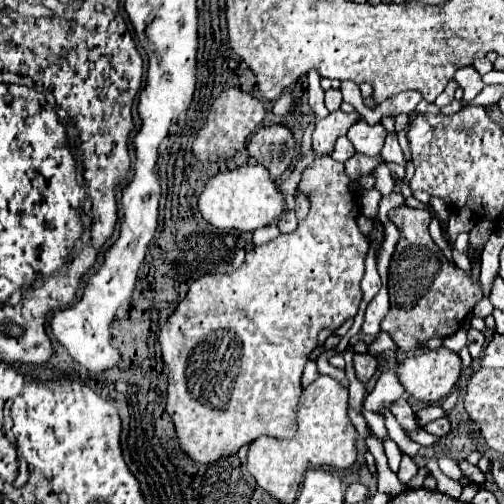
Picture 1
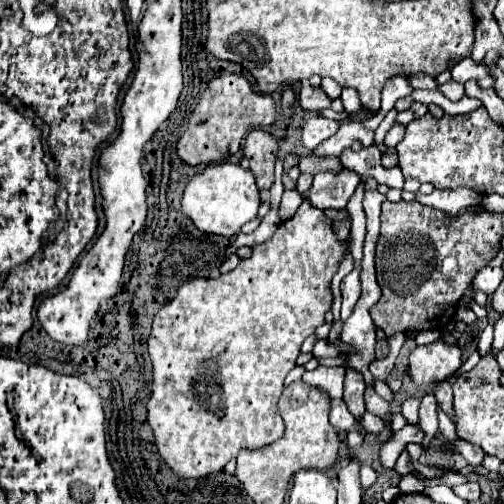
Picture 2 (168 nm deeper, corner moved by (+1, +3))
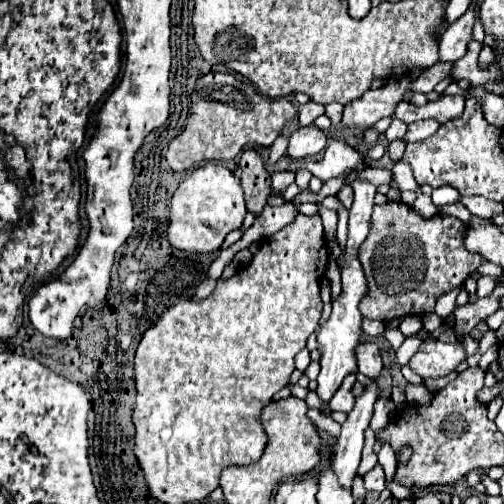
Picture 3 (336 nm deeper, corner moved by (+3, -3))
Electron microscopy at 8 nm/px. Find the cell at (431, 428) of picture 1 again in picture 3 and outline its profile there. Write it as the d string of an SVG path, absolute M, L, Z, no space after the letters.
M377 464L371 472L367 472L367 474L363 476L363 482L365 482L365 488L367 488L367 490L383 492L383 490L385 490L385 474L383 474L383 468Z

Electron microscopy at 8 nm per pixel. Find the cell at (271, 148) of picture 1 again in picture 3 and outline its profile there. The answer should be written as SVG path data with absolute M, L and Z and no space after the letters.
M245 150L241 154L239 170L241 170L239 180L241 180L241 188L245 192L247 210L251 214L259 216L271 194L271 176L265 170L265 164L255 150Z

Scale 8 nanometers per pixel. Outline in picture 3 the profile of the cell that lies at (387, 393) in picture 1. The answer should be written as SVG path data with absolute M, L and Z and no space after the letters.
M363 342L359 344L359 348L355 350L355 356L359 360L359 372L365 374L365 376L379 376L381 370L383 370L383 364L381 364L381 352L379 352L379 346L375 342Z

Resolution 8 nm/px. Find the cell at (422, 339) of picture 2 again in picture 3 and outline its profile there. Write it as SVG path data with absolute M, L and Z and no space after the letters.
M407 337L403 344L395 351L396 358L400 366L407 365L409 360L417 352L421 345L421 340L416 337Z

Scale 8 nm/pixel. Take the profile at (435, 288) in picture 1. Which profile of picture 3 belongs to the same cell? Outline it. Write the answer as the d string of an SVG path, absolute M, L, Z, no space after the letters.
M387 202L373 206L369 224L369 236L359 248L359 262L369 286L367 296L359 302L359 310L365 318L389 322L409 314L431 314L441 294L461 286L465 278L485 262L463 246L465 224L445 214L435 214L425 220L403 202Z

